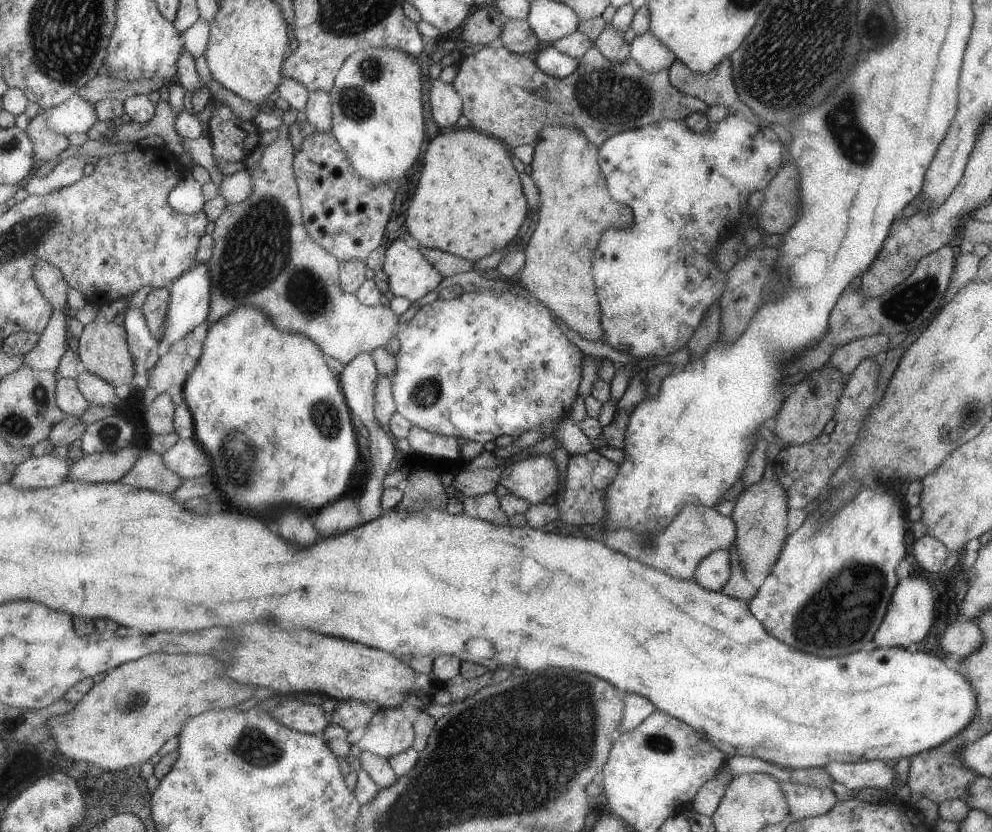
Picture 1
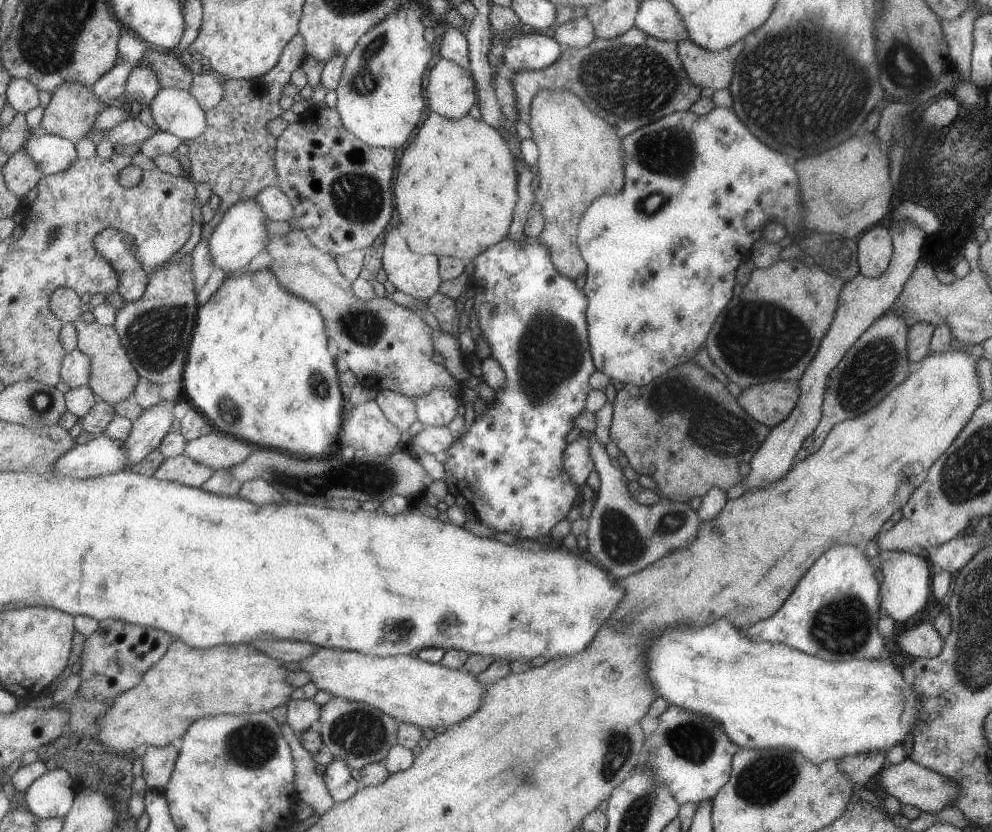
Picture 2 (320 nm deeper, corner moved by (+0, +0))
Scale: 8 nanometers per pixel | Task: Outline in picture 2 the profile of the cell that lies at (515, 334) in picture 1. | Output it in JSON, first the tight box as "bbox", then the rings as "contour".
{"bbox":[416,389,459,427],"contour":[[[434,389],[416,399],[418,420],[424,427],[447,427],[458,414],[459,395],[447,389]]]}

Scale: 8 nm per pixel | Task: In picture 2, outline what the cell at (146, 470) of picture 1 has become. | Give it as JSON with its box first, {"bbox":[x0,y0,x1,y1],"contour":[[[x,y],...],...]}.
{"bbox":[154,455,215,488],"contour":[[[182,455],[167,458],[163,465],[159,466],[154,478],[159,481],[172,481],[184,486],[202,488],[215,474],[215,470]]]}

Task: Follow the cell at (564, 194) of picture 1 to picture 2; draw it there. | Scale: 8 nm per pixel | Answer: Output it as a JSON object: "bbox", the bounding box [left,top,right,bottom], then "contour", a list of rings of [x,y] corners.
{"bbox":[529,90,625,280],"contour":[[[545,90],[539,92],[533,100],[530,112],[529,126],[532,129],[532,140],[536,144],[538,151],[541,150],[541,158],[538,157],[538,172],[541,172],[540,192],[543,194],[541,200],[541,211],[545,217],[545,230],[538,236],[538,240],[545,243],[550,248],[550,253],[560,273],[575,280],[584,274],[586,262],[583,262],[581,252],[579,252],[579,222],[583,218],[583,212],[591,201],[603,194],[619,194],[623,188],[625,171],[622,165],[622,144],[619,134],[605,124],[603,119],[597,118],[593,112],[583,106],[583,100],[577,98],[573,92],[555,92],[555,90]]]}

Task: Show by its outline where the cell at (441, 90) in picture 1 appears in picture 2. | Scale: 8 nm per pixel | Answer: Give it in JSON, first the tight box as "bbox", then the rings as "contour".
{"bbox":[428,58,478,120],"contour":[[[442,58],[429,76],[428,104],[432,113],[451,120],[467,116],[478,104],[478,84],[461,64]]]}

